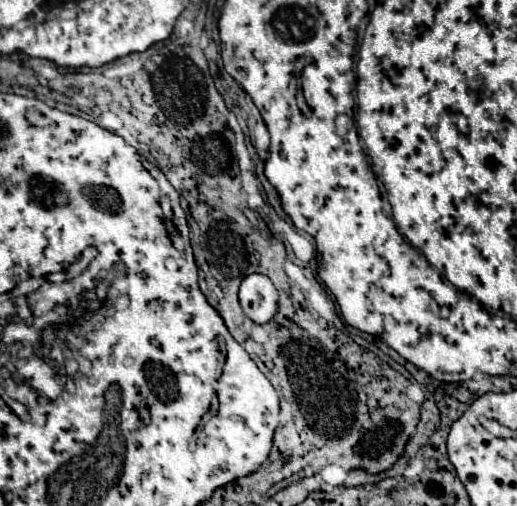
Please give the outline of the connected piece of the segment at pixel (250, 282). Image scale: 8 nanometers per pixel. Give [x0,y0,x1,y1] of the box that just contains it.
[240,274,278,322]

